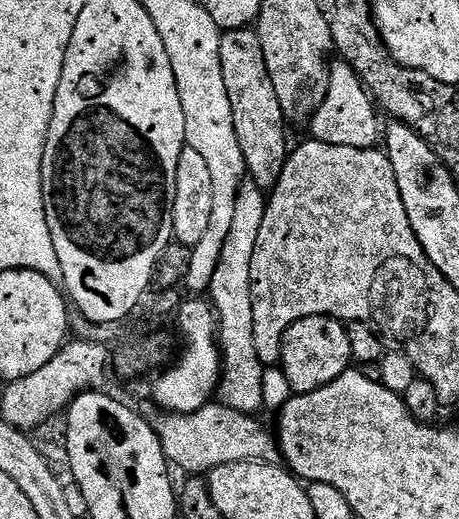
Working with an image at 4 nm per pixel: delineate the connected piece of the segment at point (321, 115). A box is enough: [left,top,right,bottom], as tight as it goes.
[308,61,383,149]

